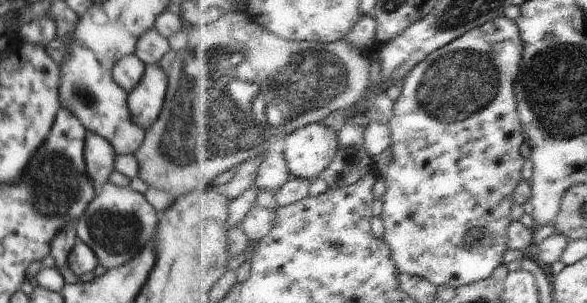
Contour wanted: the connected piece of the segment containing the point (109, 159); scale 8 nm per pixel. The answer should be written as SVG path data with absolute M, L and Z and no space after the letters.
M87 131L84 149L85 165L96 193L108 182L114 170L115 155L112 145L106 139Z

